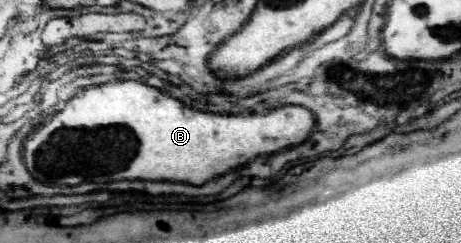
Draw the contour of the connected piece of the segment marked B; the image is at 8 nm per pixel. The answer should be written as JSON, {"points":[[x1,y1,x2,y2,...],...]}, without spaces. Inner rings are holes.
{"points":[[111,80,107,84,91,86,91,88,81,90,77,96,73,96,67,102,67,106,61,112,53,114,51,120,37,126,37,130,33,130,27,138,27,142,25,142,25,154,23,156,25,156,25,164,27,164,27,170,31,172,31,176,37,178,39,182,51,184,51,186,77,186,81,182,115,182,115,180,135,180,135,178,139,178,139,180,187,182,187,184,201,186,201,184,209,182,215,176,221,176,221,174,225,174,233,168,239,168,239,166,247,164,253,158,269,156,269,154,281,152,285,148,291,148,291,146,297,146,297,144,305,142,311,136,313,126,315,126,315,116,313,116,311,110,307,110,303,106,281,106,281,108,269,110,267,114,211,114,211,112,201,112,201,110,195,110,191,106,185,106,181,100,177,100,171,94,161,92,161,90,157,90,149,84,143,84,143,82,137,82,137,80]]}

